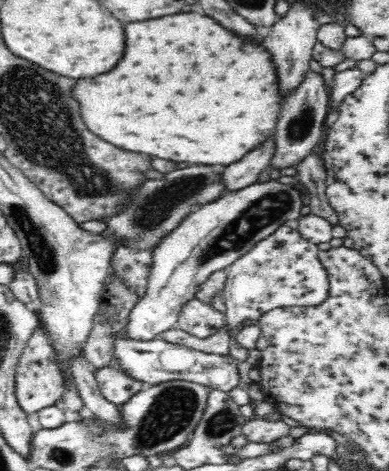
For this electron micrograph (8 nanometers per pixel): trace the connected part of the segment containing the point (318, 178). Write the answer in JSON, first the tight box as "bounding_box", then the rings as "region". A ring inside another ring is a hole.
{"bounding_box":[296,152,338,226],"region":[[[313,152],[296,165],[296,172],[300,183],[308,190],[308,206],[312,215],[324,218],[332,226],[338,222],[338,215],[334,208],[328,204],[326,189],[326,172],[319,156]]]}

